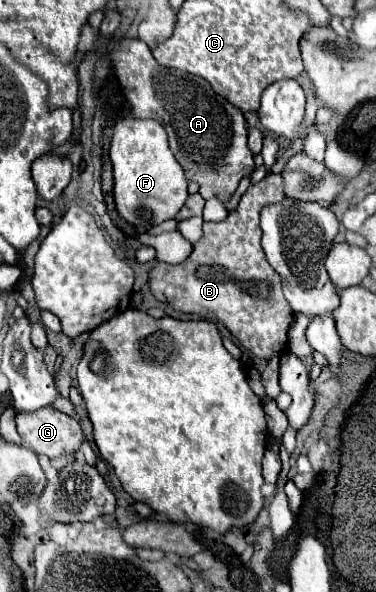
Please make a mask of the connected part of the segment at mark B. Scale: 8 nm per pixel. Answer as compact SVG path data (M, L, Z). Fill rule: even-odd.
M266 175L260 183L248 187L236 211L220 223L204 223L204 235L194 245L192 255L180 265L158 261L148 273L148 287L156 301L170 305L174 311L200 315L220 321L236 341L254 353L268 359L274 351L284 353L288 327L294 321L294 311L282 293L282 279L266 261L260 245L260 209L268 203L278 203L284 197L282 175Z

